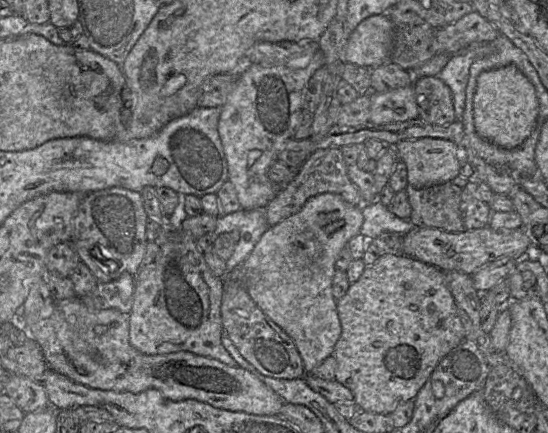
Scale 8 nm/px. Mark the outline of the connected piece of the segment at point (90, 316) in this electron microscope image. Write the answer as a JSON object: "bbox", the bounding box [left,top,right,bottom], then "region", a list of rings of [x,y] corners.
{"bbox":[24,298,284,416],"region":[[[77,298],[55,303],[48,317],[24,326],[24,338],[34,340],[41,348],[48,369],[71,381],[96,390],[140,393],[157,389],[166,399],[182,401],[194,399],[229,411],[253,415],[279,416],[284,401],[265,383],[249,371],[187,351],[169,354],[146,355],[135,350],[129,343],[129,316],[116,309],[93,310]]]}

